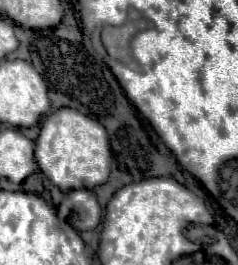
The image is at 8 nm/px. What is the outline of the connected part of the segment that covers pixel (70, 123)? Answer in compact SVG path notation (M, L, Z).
M58 108L50 114L36 140L36 162L44 176L56 184L62 192L86 188L92 190L104 184L110 176L110 144L104 126L98 120L74 110L74 108Z

